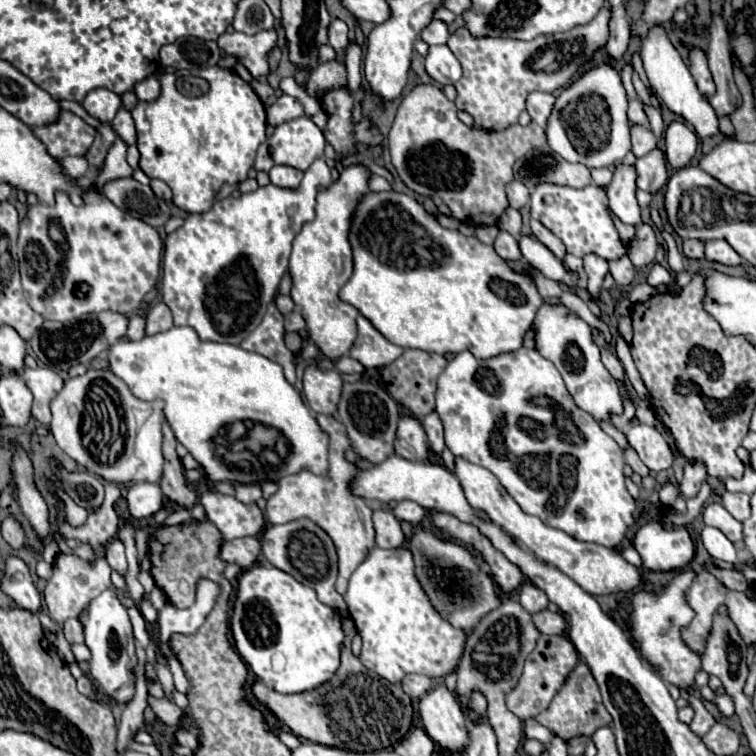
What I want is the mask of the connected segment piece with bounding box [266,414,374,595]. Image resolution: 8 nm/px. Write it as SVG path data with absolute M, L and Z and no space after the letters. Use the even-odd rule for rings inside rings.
M318 414L316 420L324 431L328 433L328 451L330 451L330 467L326 475L314 475L308 469L302 469L300 473L282 477L278 481L278 491L266 501L266 519L274 525L288 523L300 517L312 519L318 527L322 527L334 541L338 559L340 559L340 571L336 581L336 591L340 595L348 589L348 579L352 571L364 561L368 551L374 547L374 527L372 527L372 509L366 505L364 499L354 497L348 493L350 479L358 473L358 467L346 461L344 451L350 449L350 439L346 435L346 429L335 417Z

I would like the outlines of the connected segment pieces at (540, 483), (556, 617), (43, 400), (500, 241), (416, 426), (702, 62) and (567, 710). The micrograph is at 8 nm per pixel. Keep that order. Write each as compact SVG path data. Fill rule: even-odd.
M518 349L518 351L512 351L512 353L502 353L498 357L492 357L492 359L486 359L486 361L480 361L476 359L470 351L462 351L458 353L448 365L446 369L440 373L438 377L438 389L436 389L436 413L440 415L440 421L444 425L444 435L446 435L446 447L456 455L456 457L464 457L466 461L472 461L488 471L492 471L500 485L504 485L504 489L508 491L508 495L520 505L520 509L528 515L538 515L548 527L554 527L554 529L560 529L564 533L568 533L570 537L576 537L578 541L590 541L590 543L600 543L600 545L606 545L606 547L618 547L622 543L622 539L626 537L626 531L636 523L634 521L634 511L636 511L636 501L632 499L632 495L628 493L626 489L626 483L624 483L624 453L622 449L618 447L618 443L606 435L602 431L602 427L594 421L592 415L584 413L582 409L578 409L570 397L570 393L566 391L566 385L558 373L558 369L548 361L544 359L536 349Z
M542 609L540 613L532 615L532 623L540 633L546 635L562 635L566 633L566 621L562 619L560 613L552 613L548 609Z
M36 367L36 369L24 369L22 379L34 393L34 403L32 403L32 417L48 425L52 415L50 415L50 401L60 393L62 389L62 377L54 373L52 369L46 367Z
M500 231L500 235L494 241L494 249L506 261L516 261L522 257L520 249L518 249L518 241L508 231Z
M402 415L398 421L398 433L396 433L396 453L410 461L424 461L428 457L428 443L426 433L420 421L412 415Z
M692 49L692 53L690 53L690 61L692 61L690 71L692 71L694 79L696 79L696 85L698 85L700 93L702 93L704 97L714 95L716 87L714 87L714 81L712 81L712 73L710 73L710 69L708 69L706 55L704 55L700 49Z
M580 661L576 665L576 669L568 675L568 681L560 689L560 693L552 699L550 707L536 717L536 721L540 725L548 727L554 735L558 735L564 741L570 741L570 739L580 737L580 735L592 737L596 729L600 729L604 725L610 725L612 717L604 709L598 685L596 685L596 681L594 681L594 677L592 677L592 673L590 673L590 669L588 669L588 665L584 661Z

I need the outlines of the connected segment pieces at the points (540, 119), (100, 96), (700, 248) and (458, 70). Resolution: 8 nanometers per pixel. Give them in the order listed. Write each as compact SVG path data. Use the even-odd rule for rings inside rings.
M532 91L526 99L526 111L530 113L532 121L538 123L540 127L546 125L546 119L552 111L552 105L554 105L554 95L550 93L540 93L540 91Z
M94 89L86 95L82 101L82 107L88 111L88 115L100 119L100 121L112 121L122 107L120 95L108 91L108 89Z
M686 239L684 241L684 255L688 259L704 259L704 245L700 241L694 241L694 239Z
M432 45L426 55L426 71L440 85L452 85L462 77L462 67L448 45Z

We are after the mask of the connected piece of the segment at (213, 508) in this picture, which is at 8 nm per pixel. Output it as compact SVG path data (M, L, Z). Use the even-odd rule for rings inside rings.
M212 489L202 493L200 503L204 505L208 519L220 529L224 543L238 537L256 537L266 525L264 511L256 503L244 505L242 501L236 501L236 497L220 495Z

